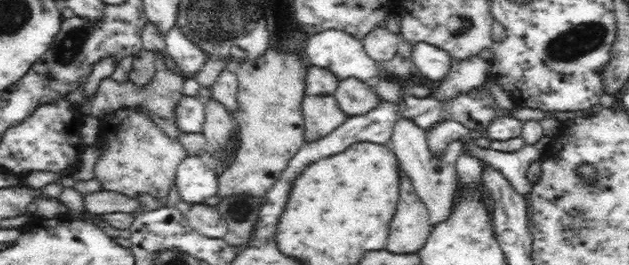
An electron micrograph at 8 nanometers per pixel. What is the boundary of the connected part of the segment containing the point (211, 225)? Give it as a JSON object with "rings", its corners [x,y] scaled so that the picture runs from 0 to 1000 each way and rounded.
{"rings":[[[328,770],[305,774],[293,815],[307,868],[326,894],[351,902],[361,879],[361,838],[343,781]]]}

